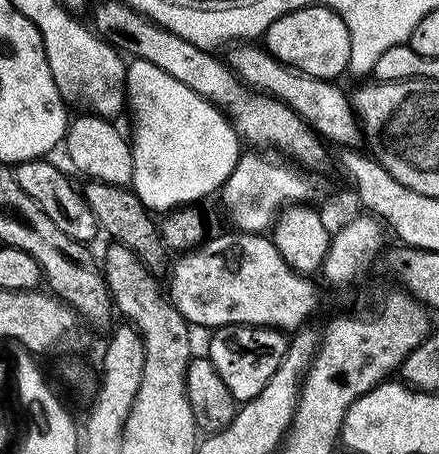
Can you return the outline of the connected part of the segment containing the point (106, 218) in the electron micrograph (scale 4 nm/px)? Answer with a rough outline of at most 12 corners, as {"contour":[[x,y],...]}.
{"contour":[[88,180],[83,199],[100,230],[152,276],[171,257],[152,214],[127,187]]}

